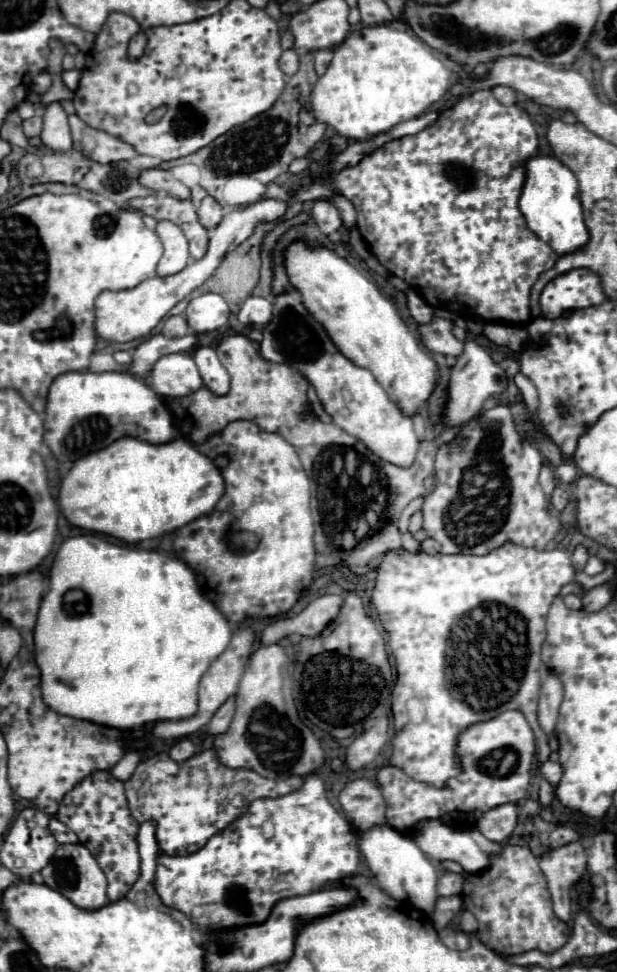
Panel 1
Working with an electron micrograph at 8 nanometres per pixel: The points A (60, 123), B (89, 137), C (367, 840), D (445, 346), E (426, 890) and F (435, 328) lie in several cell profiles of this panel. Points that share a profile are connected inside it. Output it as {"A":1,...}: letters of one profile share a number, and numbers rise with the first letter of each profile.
{"A":1,"B":2,"C":3,"D":4,"E":3,"F":4}

